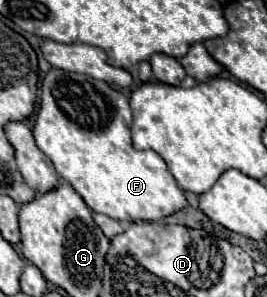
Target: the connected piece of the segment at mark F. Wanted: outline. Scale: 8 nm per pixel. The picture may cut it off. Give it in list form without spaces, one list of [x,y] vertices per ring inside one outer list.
[[[54,68],[40,84],[40,110],[32,130],[36,144],[52,160],[62,180],[66,180],[94,212],[106,214],[120,222],[156,222],[184,210],[188,206],[186,196],[178,188],[166,162],[154,150],[136,150],[132,146],[130,126],[132,110],[128,98],[116,88],[110,90],[110,86],[102,80]]]

